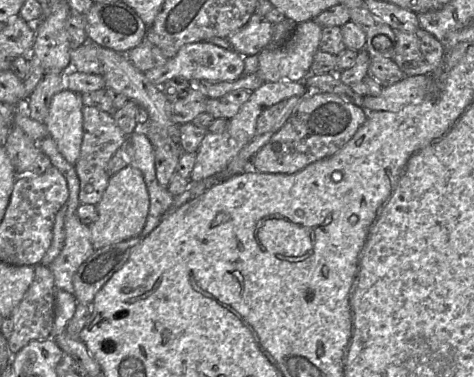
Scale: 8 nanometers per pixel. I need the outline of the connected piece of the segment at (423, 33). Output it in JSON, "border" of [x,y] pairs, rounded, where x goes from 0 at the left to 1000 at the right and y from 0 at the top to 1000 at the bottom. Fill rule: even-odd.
{"border":[[[890,74],[873,85],[831,82],[835,125],[829,159],[854,202],[911,199],[930,175],[937,154],[937,119],[918,95]]]}

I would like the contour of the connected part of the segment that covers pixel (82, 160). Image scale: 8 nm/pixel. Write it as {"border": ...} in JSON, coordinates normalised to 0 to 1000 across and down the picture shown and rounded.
{"border":[[[175,284],[175,371],[169,414],[158,435],[167,472],[167,533],[205,544],[213,531],[232,475],[226,438],[243,403],[264,379],[268,361],[247,332],[236,302],[203,284]]]}

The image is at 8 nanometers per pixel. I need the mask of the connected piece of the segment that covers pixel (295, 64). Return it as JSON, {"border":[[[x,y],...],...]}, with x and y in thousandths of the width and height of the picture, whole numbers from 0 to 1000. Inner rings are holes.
{"border":[[[662,53],[637,58],[599,119],[557,127],[544,143],[549,204],[559,218],[641,215],[673,133],[677,82]]]}

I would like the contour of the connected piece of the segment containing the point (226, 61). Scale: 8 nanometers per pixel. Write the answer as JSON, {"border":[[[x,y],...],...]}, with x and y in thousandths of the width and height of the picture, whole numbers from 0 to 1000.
{"border":[[[414,111],[386,119],[373,143],[342,175],[306,188],[306,204],[327,225],[340,228],[365,207],[390,207],[403,218],[494,215],[513,202],[515,151],[494,130],[475,130],[443,111]]]}

